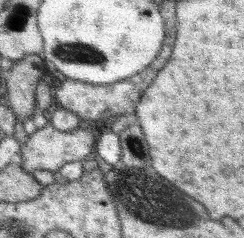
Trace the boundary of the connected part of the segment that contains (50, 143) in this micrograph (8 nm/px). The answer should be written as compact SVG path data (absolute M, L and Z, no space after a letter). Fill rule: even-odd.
M49 123L44 128L37 129L34 134L29 135L29 139L21 151L18 160L21 161L26 171L32 174L35 171L44 169L56 172L62 170L68 163L87 159L95 151L98 140L97 135L92 133L91 130L78 127L71 131L61 131Z

